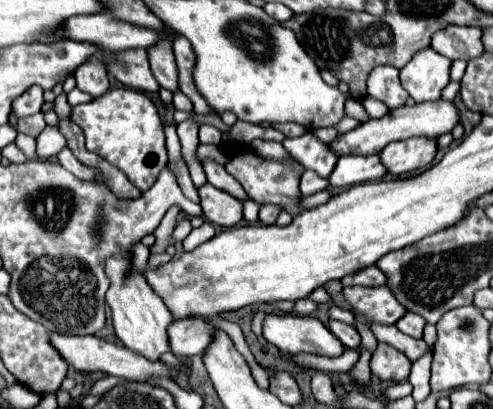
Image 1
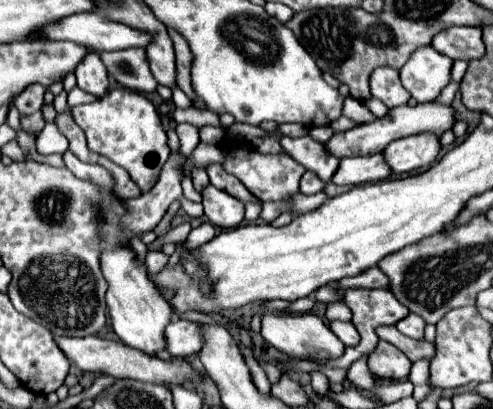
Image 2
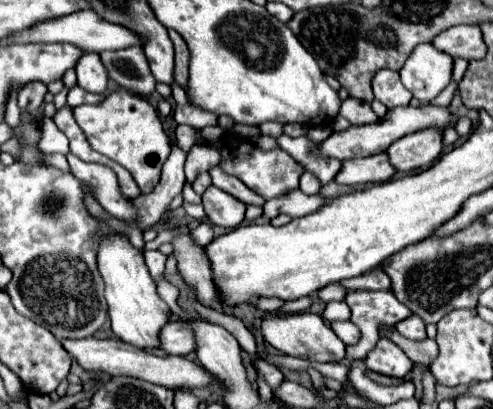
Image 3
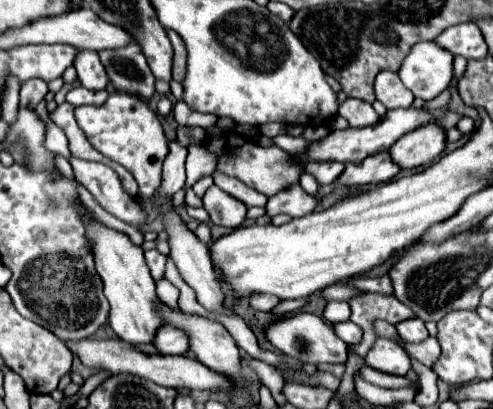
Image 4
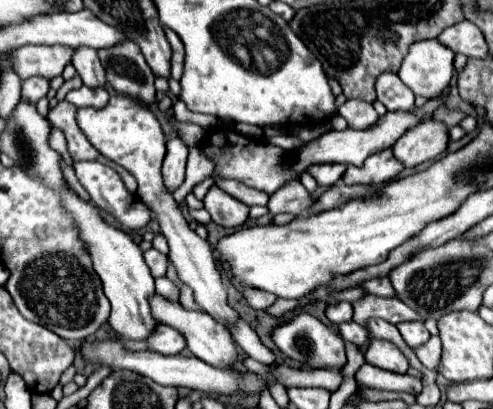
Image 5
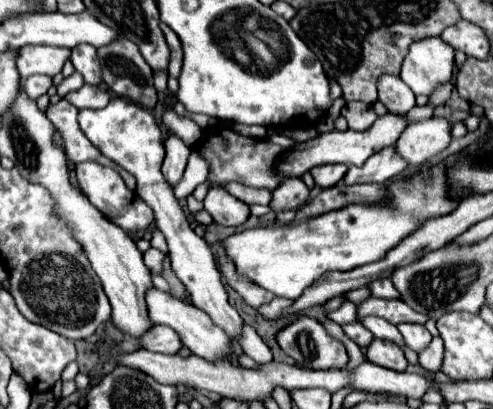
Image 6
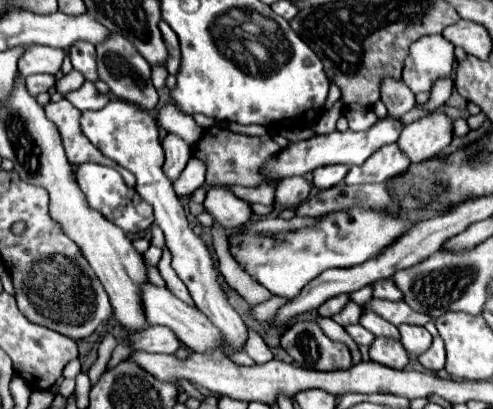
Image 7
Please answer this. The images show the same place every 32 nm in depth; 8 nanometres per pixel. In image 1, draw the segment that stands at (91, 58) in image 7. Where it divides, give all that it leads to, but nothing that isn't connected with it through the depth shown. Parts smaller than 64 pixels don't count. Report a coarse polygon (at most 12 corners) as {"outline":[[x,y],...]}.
{"outline":[[80,64],[76,88],[102,96],[110,88],[104,64]]}

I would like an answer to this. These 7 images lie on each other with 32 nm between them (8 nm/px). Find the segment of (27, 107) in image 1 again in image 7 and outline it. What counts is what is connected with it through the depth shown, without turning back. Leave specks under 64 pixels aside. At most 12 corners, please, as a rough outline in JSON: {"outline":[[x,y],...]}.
{"outline":[[48,74],[26,76],[26,88],[32,96],[54,86],[56,78]]}

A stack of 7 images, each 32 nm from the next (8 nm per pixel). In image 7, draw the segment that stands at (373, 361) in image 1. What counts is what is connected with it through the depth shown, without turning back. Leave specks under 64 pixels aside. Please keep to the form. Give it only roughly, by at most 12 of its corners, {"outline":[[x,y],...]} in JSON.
{"outline":[[380,336],[370,346],[370,358],[402,370],[408,352],[396,338]]}

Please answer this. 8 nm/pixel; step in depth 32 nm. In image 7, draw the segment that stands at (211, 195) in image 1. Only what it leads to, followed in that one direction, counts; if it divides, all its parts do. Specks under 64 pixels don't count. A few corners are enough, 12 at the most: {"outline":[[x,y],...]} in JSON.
{"outline":[[210,188],[204,208],[224,226],[240,228],[252,208],[228,188]]}

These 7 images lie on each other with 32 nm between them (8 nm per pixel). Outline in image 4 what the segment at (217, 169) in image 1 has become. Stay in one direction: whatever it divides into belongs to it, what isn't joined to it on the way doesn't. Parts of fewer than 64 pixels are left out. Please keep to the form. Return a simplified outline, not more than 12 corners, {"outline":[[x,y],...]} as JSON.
{"outline":[[214,172],[214,184],[244,202],[266,206],[268,196],[230,176]]}

